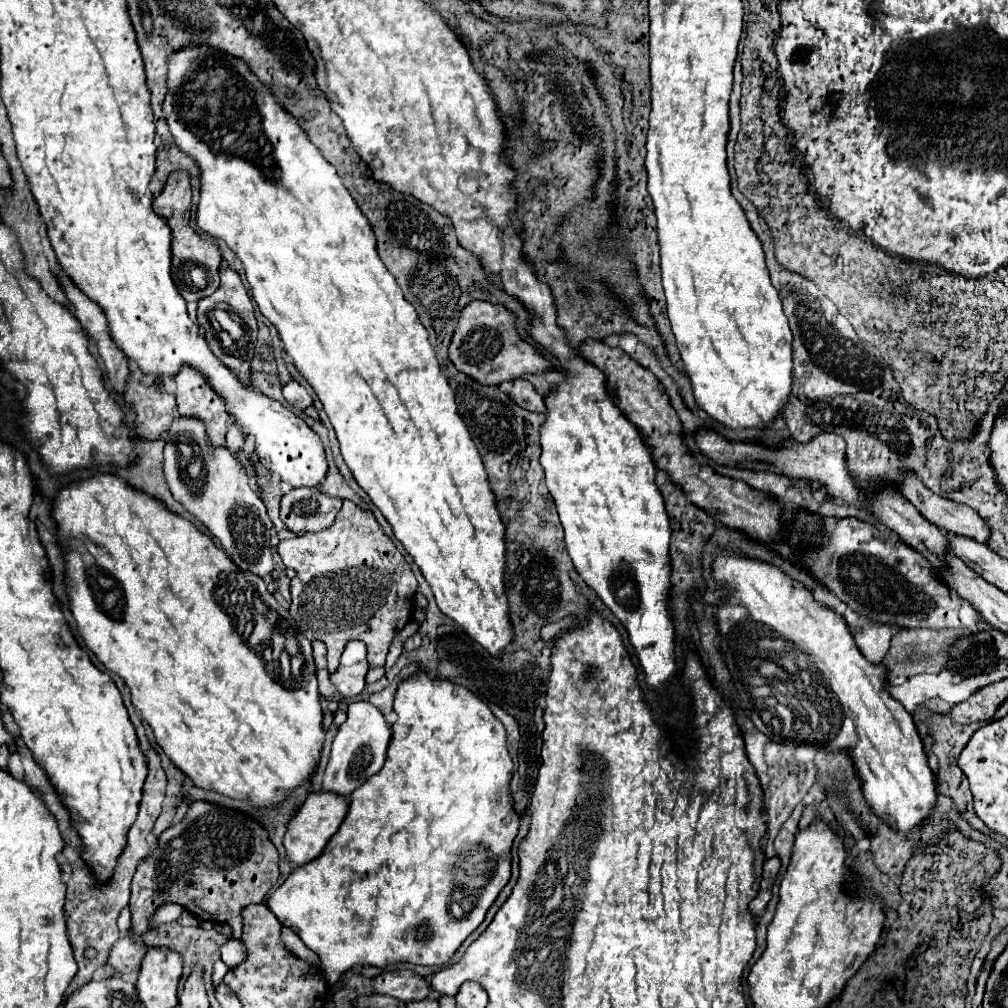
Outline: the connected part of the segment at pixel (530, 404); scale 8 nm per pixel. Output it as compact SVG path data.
M478 300L464 306L460 312L460 318L458 318L458 326L452 334L448 354L450 354L450 362L460 372L464 372L472 380L476 380L478 384L500 386L500 384L512 380L512 390L508 392L510 400L528 412L546 414L544 396L540 396L528 380L518 378L518 376L528 374L528 372L532 372L532 374L546 372L550 368L550 364L528 342L524 342L516 334L514 314L510 314L504 306L490 304L490 302L478 302Z

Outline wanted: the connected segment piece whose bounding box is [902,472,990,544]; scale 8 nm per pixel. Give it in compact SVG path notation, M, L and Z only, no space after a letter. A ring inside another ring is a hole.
M908 472L902 484L902 494L934 526L946 530L948 534L966 536L980 544L988 544L990 528L986 520L982 520L982 516L978 516L978 512L972 510L970 506L956 504L938 494L932 494L930 490L924 488L924 484L914 474Z

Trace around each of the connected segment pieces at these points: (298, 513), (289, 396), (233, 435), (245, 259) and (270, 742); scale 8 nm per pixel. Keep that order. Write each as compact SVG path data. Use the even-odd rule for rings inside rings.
M294 488L282 498L280 518L296 534L320 532L334 522L340 506L340 498L324 496L318 488Z
M290 382L290 384L286 384L284 388L282 388L282 392L284 392L284 398L288 400L288 404L292 404L294 408L298 408L298 410L306 410L308 406L312 406L312 398L310 398L310 394L306 392L306 388L304 386L300 386L298 382Z
M230 418L230 428L228 428L228 436L226 436L226 446L228 446L234 454L238 454L238 450L244 446L244 438L246 438L246 436L242 436L242 434L244 434L244 432L238 428L236 420Z
M184 48L182 52L174 52L174 56L170 58L170 66L168 66L168 96L164 100L164 114L166 114L166 120L168 120L170 132L176 138L176 144L180 146L180 150L194 156L194 160L202 168L202 174L200 174L202 188L200 188L200 202L198 202L198 212L196 212L198 228L212 238L224 240L236 252L236 256L242 260L248 284L252 288L254 302L258 304L260 312L276 326L276 330L278 330L278 334L284 342L286 354L294 360L294 366L298 368L298 372L308 380L308 384L314 388L316 396L324 404L324 410L326 410L326 414L328 414L328 418L330 418L330 422L336 430L344 462L352 470L358 486L380 508L380 512L384 514L384 518L392 526L394 536L402 542L406 552L418 564L422 576L426 578L426 582L430 584L430 588L434 592L438 608L448 618L458 622L474 642L482 644L490 652L490 656L502 658L506 646L510 646L512 638L514 638L512 622L510 622L510 616L508 616L508 596L506 596L506 588L504 588L504 570L506 570L504 534L506 534L506 528L504 528L502 516L496 508L496 498L494 498L494 492L490 488L484 462L478 454L476 444L472 442L468 426L464 424L464 420L458 414L454 392L450 390L450 384L440 370L436 350L428 342L426 328L418 320L418 314L414 312L410 302L404 300L404 294L398 288L394 276L382 264L382 260L376 252L374 232L372 232L368 220L362 216L362 212L356 206L350 192L344 188L340 176L336 174L336 168L332 164L328 164L326 160L322 160L322 154L318 154L318 150L314 150L314 144L310 144L310 140L306 140L306 136L304 136L302 128L298 128L296 120L290 114L286 114L284 108L280 108L280 104L274 100L274 96L270 96L268 88L264 84L260 84L260 80L246 68L246 64L242 64L242 60L222 56L220 52L214 52L210 48ZM228 134L236 134L234 140L238 140L238 150L228 150L230 144L228 146L224 144L224 138Z
M98 474L90 480L82 480L78 484L72 484L70 488L64 488L54 502L52 516L58 522L60 536L64 536L64 538L76 536L76 538L84 540L84 546L88 548L88 552L94 558L94 564L84 564L84 560L78 554L64 556L66 558L66 590L70 596L70 610L78 622L80 636L86 640L88 648L98 656L98 660L110 672L118 674L128 684L128 688L132 692L134 708L138 708L142 718L150 724L158 746L172 760L172 764L180 772L184 772L192 780L194 786L224 794L234 800L246 800L254 808L278 806L290 794L288 790L294 790L294 788L302 786L304 782L308 782L314 776L316 766L320 764L324 738L326 738L326 732L322 728L322 708L320 708L320 692L318 692L318 682L316 682L316 664L314 664L312 644L302 633L298 633L299 649L304 654L304 668L302 668L304 688L288 690L268 674L262 656L246 646L244 638L236 632L232 620L228 618L228 614L222 608L222 606L236 606L236 590L248 590L248 588L252 590L258 578L252 572L240 570L228 558L228 554L222 552L220 548L216 548L208 536L204 536L202 532L198 532L194 528L192 522L168 512L164 508L164 504L160 504L158 500L150 498L144 492L130 488L122 478L116 478L112 474L106 474L106 476Z

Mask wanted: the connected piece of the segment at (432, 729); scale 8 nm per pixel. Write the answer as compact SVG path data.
M426 672L412 674L398 684L394 696L394 712L398 720L392 726L392 742L388 748L388 760L380 772L370 776L360 788L356 788L350 796L350 810L344 822L340 824L338 832L330 838L324 852L314 858L310 864L298 866L290 872L280 888L276 888L268 898L268 910L280 920L282 926L292 928L300 940L318 954L320 968L326 974L328 984L334 984L340 974L350 970L354 964L370 964L384 968L388 964L408 962L408 964L422 964L422 966L440 966L450 960L456 948L482 924L488 908L498 898L500 890L510 880L510 848L520 828L520 816L514 810L512 794L510 794L510 780L512 780L512 758L506 750L506 732L502 722L490 712L488 704L472 694L468 688L458 686L450 680L432 678Z

